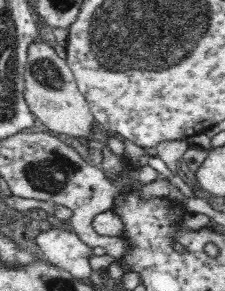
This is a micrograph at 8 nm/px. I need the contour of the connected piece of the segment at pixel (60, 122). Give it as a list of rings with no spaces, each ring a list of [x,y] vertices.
[[[40,41],[30,43],[23,81],[26,83],[27,105],[37,121],[41,121],[46,129],[51,129],[55,133],[65,133],[65,137],[91,137],[91,129],[97,121],[89,111],[90,104],[85,101],[86,96],[81,95],[77,89],[78,83],[66,59],[57,56],[49,44],[45,45]]]

